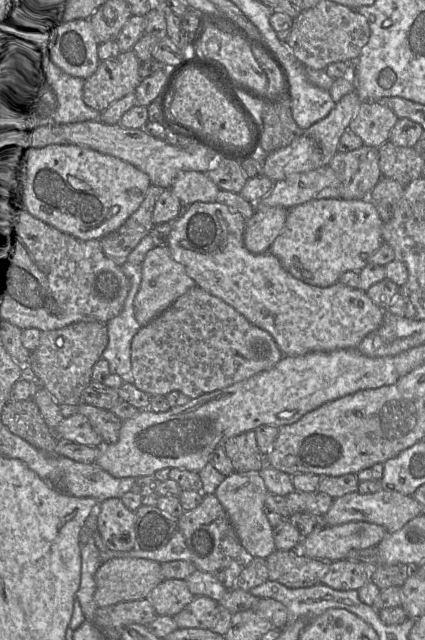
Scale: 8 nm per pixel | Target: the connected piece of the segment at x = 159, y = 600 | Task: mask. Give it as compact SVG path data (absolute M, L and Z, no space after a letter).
M163 579L147 598L156 615L174 617L191 602L193 597L186 580Z

